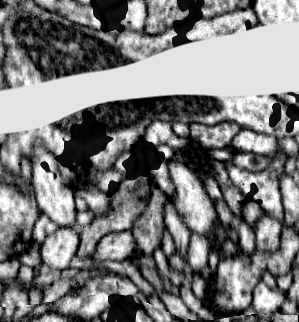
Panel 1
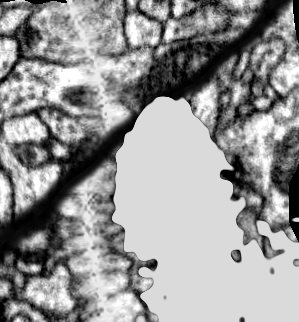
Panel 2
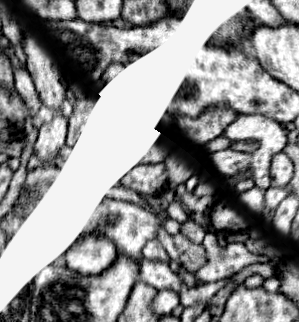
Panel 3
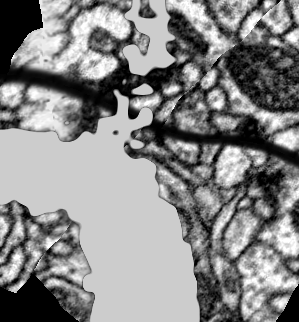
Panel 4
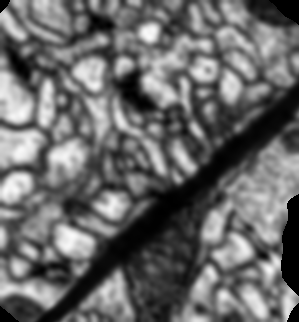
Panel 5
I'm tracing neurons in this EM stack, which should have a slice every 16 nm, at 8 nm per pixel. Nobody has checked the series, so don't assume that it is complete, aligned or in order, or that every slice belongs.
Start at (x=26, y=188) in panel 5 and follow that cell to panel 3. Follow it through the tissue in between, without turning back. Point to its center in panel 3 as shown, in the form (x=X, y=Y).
(x=89, y=256)

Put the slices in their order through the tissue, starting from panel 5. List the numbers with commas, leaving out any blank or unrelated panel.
5, 1, 2, 4, 3

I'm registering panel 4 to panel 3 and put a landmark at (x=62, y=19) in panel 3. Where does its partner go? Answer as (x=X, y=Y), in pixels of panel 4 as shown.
(x=290, y=46)

